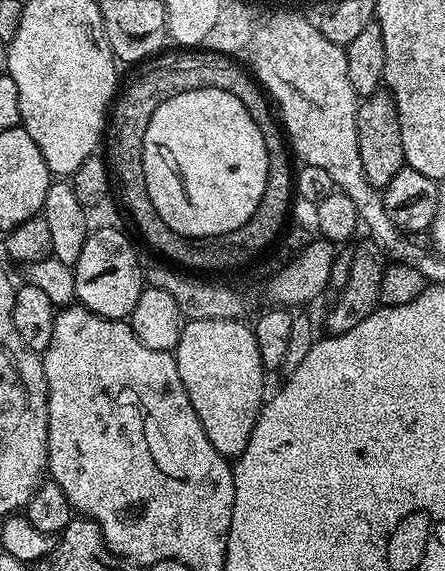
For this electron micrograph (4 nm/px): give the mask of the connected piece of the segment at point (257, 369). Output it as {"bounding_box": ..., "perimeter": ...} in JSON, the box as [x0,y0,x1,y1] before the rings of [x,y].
{"bounding_box":[174,320,266,458],"perimeter":[[[189,320],[178,338],[174,355],[178,366],[178,378],[182,378],[182,386],[186,386],[190,406],[194,406],[194,414],[198,414],[202,422],[202,430],[206,430],[206,438],[210,438],[218,454],[229,458],[240,457],[250,442],[250,434],[254,430],[256,420],[260,416],[262,401],[265,399],[266,369],[258,354],[255,331],[249,325],[247,328],[240,320]]]}

